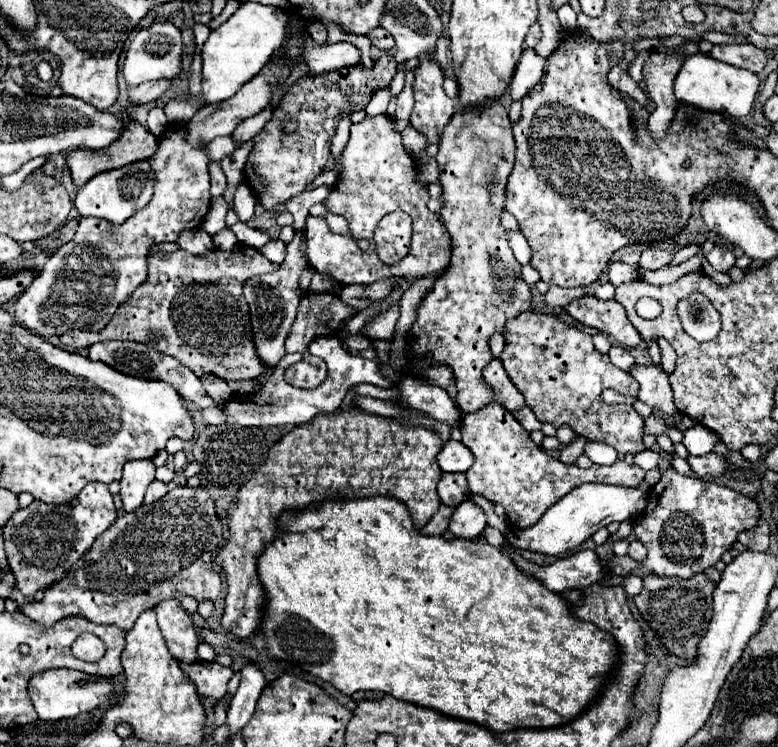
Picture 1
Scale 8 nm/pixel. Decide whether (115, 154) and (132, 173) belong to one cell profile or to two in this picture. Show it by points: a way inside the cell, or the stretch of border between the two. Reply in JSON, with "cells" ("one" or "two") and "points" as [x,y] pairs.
{"cells":"two","points":[[79,188],[82,188],[93,176],[97,176],[101,172],[116,170],[139,160],[151,159]]}

